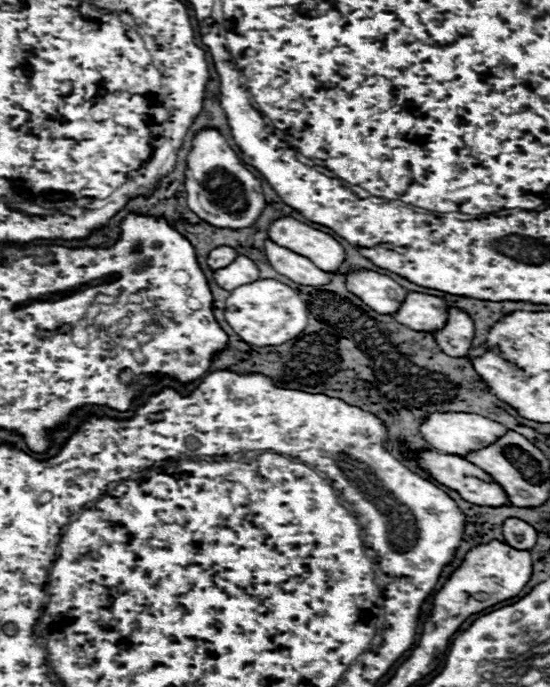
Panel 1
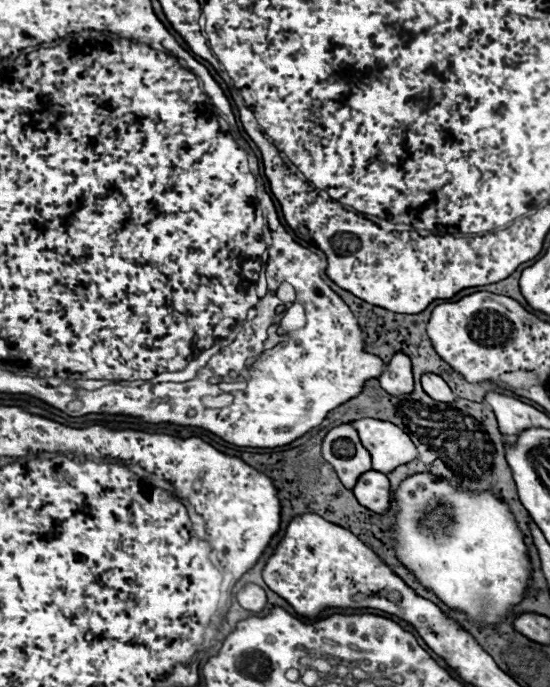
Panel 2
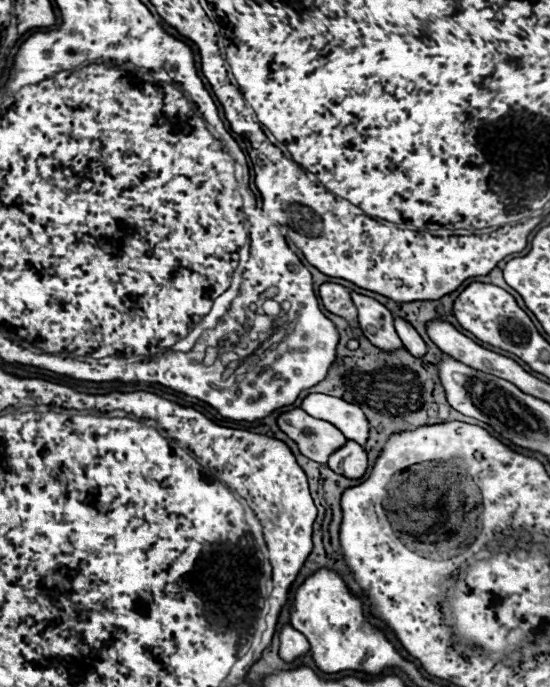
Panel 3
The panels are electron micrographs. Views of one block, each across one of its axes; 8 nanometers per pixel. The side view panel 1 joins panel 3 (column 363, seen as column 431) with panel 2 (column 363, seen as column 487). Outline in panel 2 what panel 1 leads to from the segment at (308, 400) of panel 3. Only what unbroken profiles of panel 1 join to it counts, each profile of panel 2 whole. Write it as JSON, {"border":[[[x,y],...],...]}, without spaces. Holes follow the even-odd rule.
{"border":[[[360,418],[352,420],[350,424],[358,430],[360,442],[372,456],[372,468],[378,472],[388,474],[396,466],[408,464],[418,456],[410,436],[392,422]]]}

